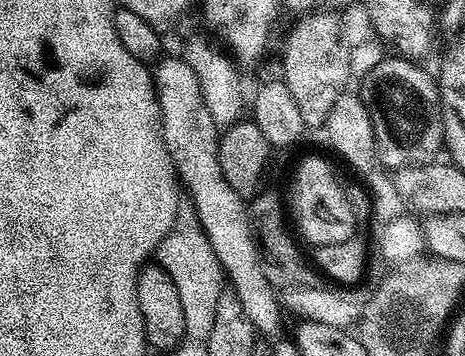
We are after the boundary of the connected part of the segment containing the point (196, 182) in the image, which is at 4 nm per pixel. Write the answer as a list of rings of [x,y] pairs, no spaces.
[[[179,55],[161,57],[155,63],[152,75],[161,110],[162,137],[173,160],[175,175],[190,196],[190,206],[220,262],[229,287],[230,284],[234,287],[232,295],[239,300],[255,333],[266,338],[277,337],[282,328],[282,314],[278,310],[280,300],[274,297],[277,296],[276,289],[270,285],[268,278],[264,278],[262,258],[258,242],[254,239],[252,216],[247,203],[230,187],[220,169],[220,128],[204,102],[199,79],[190,64]]]

